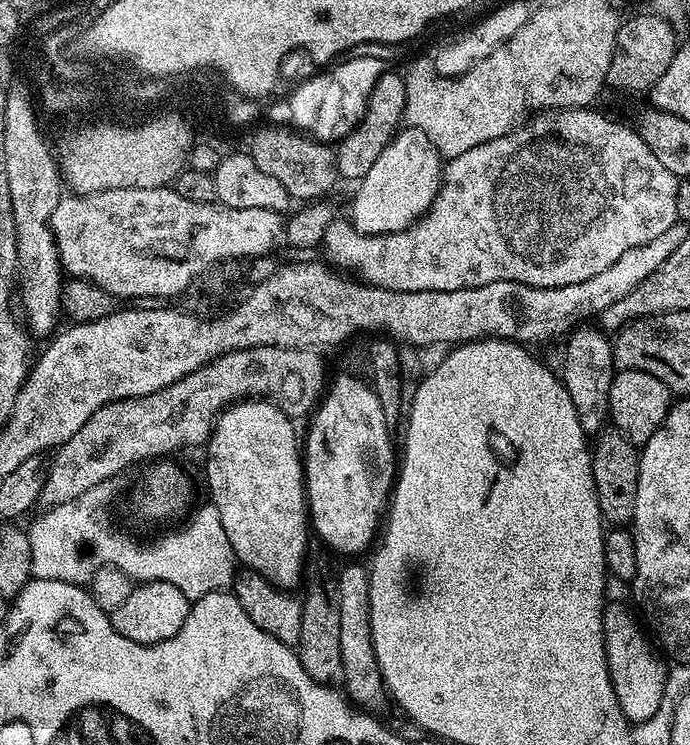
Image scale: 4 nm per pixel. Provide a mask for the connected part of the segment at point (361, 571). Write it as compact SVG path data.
M348 564L335 577L338 594L338 630L342 630L342 669L343 687L353 705L364 710L377 710L386 704L386 689L380 667L374 654L370 634L370 578L368 568L360 564Z

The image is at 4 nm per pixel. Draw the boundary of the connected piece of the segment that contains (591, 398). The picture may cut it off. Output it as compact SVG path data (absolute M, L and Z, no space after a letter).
M582 326L573 327L567 333L564 369L559 369L558 375L566 386L566 394L570 394L570 402L574 402L574 410L578 410L578 422L582 422L582 430L585 434L596 434L605 427L609 419L608 403L614 375L612 340L599 327L580 327Z

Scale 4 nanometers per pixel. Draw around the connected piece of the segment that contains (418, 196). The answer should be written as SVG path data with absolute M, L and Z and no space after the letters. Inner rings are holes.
M403 127L392 137L369 173L359 181L350 223L369 236L400 232L427 212L436 200L442 177L442 157L426 134L417 127Z

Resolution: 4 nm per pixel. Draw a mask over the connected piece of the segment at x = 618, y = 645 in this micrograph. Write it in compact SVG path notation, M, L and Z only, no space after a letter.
M609 603L605 607L604 645L608 655L610 678L620 709L629 722L639 722L650 718L658 710L658 706L662 706L664 687L668 681L668 668L652 653L645 629L640 629L636 625L635 618L624 607L623 603Z

